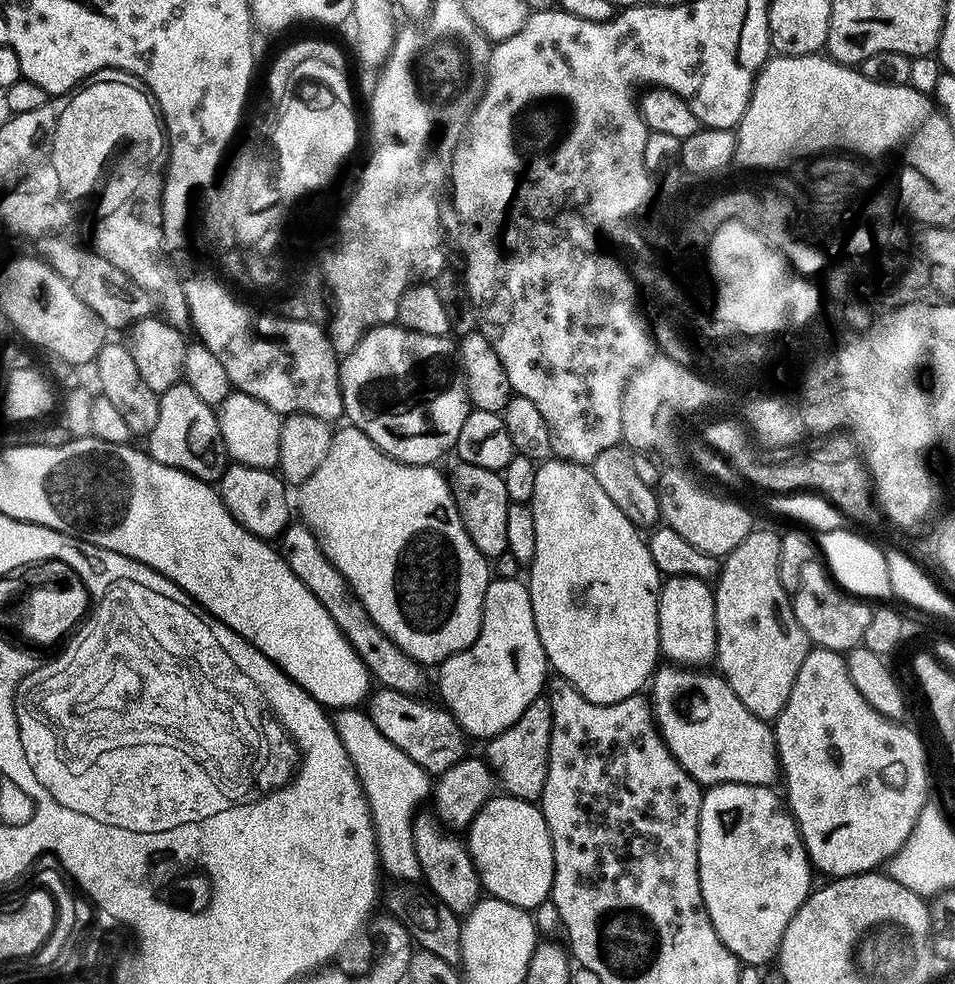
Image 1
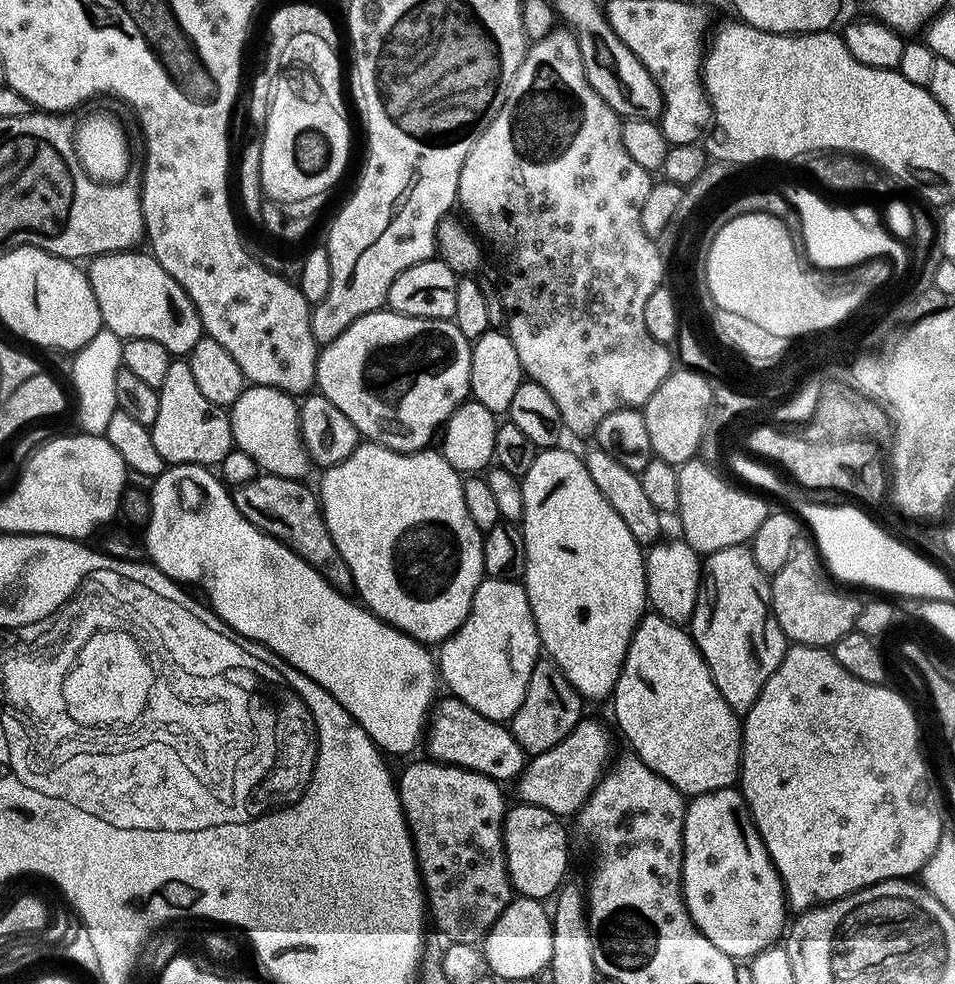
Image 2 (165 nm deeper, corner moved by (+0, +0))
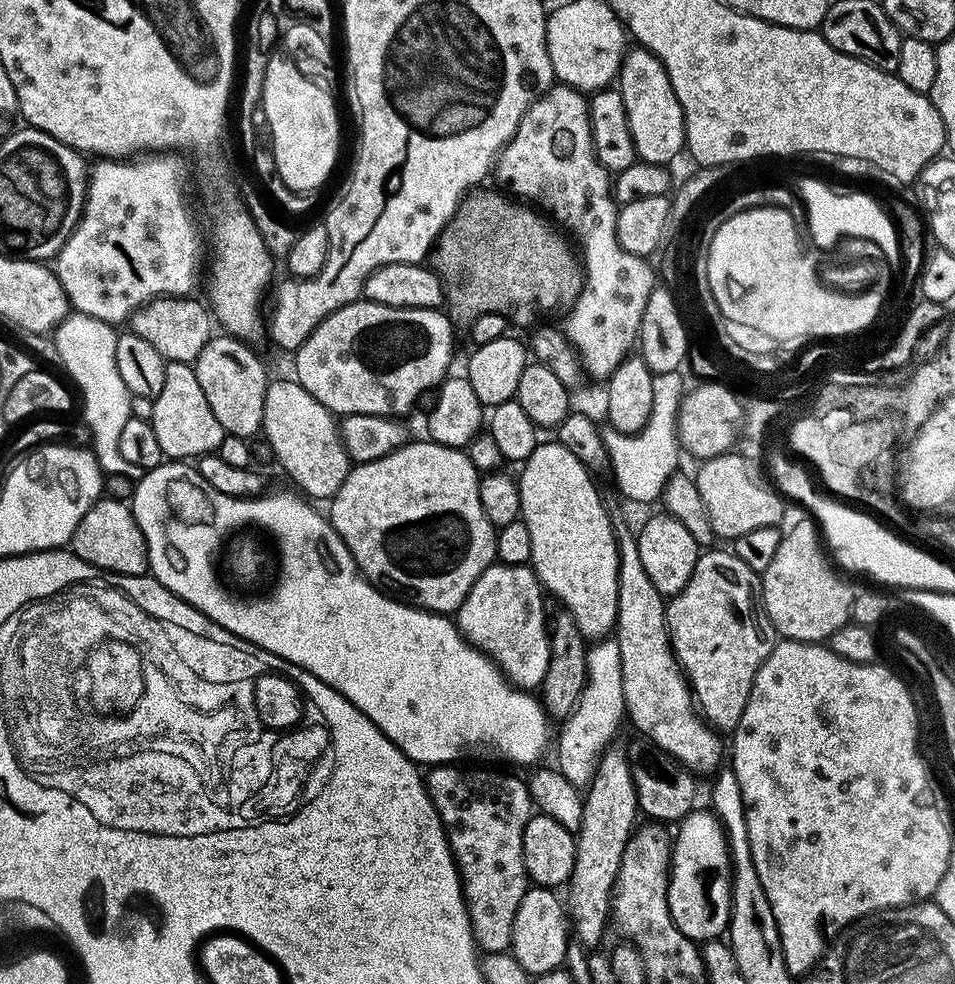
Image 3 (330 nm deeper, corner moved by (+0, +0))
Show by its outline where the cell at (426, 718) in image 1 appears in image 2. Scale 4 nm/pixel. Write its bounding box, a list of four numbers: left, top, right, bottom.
[425,696,528,782]

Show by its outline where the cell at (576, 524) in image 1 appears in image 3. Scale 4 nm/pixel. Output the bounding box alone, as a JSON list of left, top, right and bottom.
[518,443,620,638]

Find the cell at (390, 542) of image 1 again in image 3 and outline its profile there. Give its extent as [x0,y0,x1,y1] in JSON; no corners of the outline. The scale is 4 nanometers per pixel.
[330,438,497,614]

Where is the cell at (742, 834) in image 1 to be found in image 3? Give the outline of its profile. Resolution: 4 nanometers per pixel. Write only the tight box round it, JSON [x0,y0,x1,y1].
[668,810,732,942]

